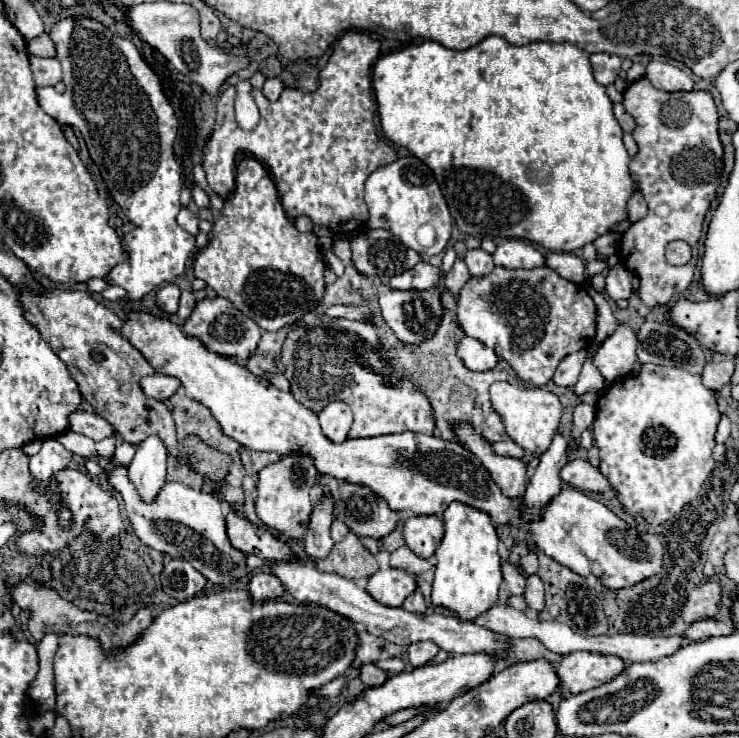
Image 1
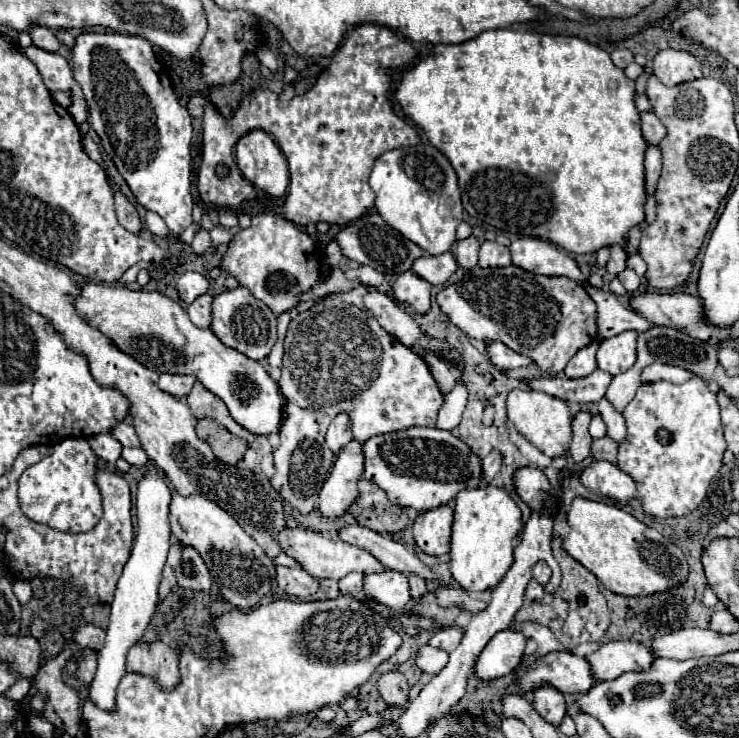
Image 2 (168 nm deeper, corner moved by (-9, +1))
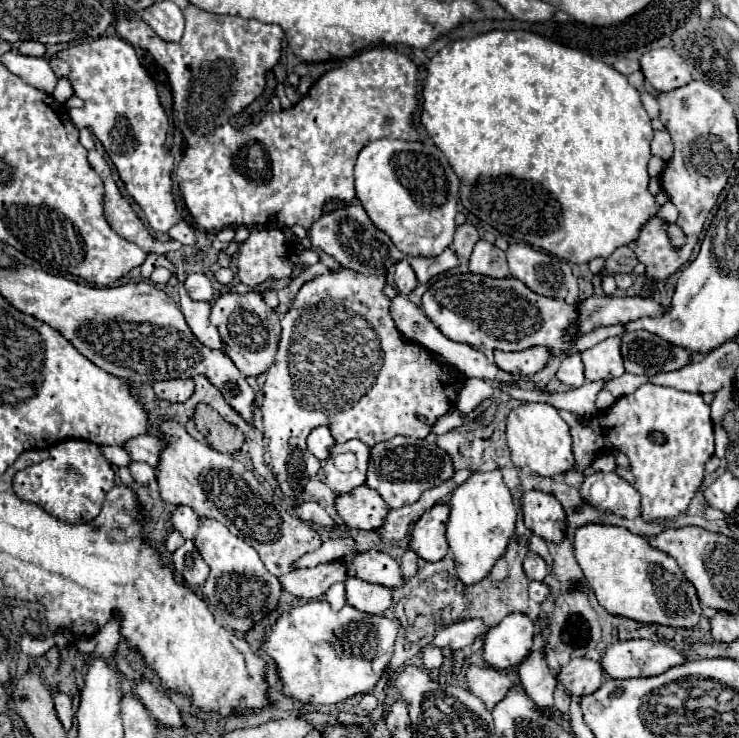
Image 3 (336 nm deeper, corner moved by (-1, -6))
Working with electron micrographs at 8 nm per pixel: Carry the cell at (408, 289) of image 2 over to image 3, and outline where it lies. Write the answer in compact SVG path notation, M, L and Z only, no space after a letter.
M402 259L394 265L394 283L402 295L408 295L418 285L418 279L416 279L414 269L410 267L408 259Z

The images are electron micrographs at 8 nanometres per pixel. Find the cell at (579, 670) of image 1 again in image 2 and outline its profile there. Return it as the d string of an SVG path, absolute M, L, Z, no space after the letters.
M608 642L594 654L586 656L596 680L616 680L624 672L650 668L654 656L650 648L638 642Z

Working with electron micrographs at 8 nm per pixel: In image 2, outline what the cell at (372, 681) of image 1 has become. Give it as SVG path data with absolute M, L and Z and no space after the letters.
M398 670L384 672L378 680L378 692L390 706L404 706L408 698L406 676Z

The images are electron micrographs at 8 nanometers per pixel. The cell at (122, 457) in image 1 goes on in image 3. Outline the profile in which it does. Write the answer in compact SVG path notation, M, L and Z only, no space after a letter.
M134 461L128 469L130 469L130 473L132 473L132 477L134 477L134 481L138 485L148 485L150 481L156 479L156 473L154 473L154 469L148 463L136 463Z

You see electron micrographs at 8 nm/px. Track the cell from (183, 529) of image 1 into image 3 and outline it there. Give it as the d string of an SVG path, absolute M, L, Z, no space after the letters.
M180 505L172 513L172 525L182 533L182 537L188 537L196 543L198 551L202 551L204 561L210 565L210 575L204 583L204 593L212 609L216 609L216 615L220 621L236 631L236 635L244 637L258 621L264 619L264 615L272 613L278 605L282 585L276 575L272 575L260 555L254 547L250 547L240 537L232 535L226 525L214 521L214 519L202 519L194 515L194 511L186 505Z

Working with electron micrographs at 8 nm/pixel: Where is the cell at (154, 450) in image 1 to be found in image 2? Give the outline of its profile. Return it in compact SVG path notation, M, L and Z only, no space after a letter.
M150 466L144 474L144 478L138 482L138 494L136 494L136 516L138 516L138 532L134 540L132 554L124 566L124 572L116 584L114 600L112 600L112 612L110 612L110 624L106 630L106 644L98 652L98 670L90 686L90 698L94 704L102 710L114 708L114 696L116 686L120 678L126 674L126 652L132 644L136 644L144 632L146 626L152 620L152 614L156 610L158 600L158 584L162 576L162 568L166 564L168 548L170 548L170 526L168 526L168 506L170 506L170 488L166 484L164 472L156 466Z

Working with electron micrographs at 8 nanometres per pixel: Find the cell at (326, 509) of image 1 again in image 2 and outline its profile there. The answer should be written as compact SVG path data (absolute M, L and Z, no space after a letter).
M352 440L338 456L336 464L320 490L318 512L324 518L338 520L354 502L356 482L362 478L362 450L360 442Z

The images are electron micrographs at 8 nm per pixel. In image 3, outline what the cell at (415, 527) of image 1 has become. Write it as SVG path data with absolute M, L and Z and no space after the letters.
M436 503L418 523L412 527L410 545L424 561L440 561L448 555L448 541L446 541L446 523L450 515L450 505Z

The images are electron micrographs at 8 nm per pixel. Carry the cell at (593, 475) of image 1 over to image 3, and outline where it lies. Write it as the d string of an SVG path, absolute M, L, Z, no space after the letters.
M594 473L584 479L580 495L598 511L610 511L618 517L634 519L640 511L640 495L616 473Z

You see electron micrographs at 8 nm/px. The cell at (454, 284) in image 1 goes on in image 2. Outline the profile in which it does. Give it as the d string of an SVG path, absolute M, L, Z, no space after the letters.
M466 238L466 240L460 240L458 244L454 244L452 252L454 252L454 258L458 262L460 268L464 270L472 270L476 264L478 264L478 240L476 238Z

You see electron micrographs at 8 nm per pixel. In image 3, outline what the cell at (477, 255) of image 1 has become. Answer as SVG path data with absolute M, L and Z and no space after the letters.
M480 239L474 245L474 251L470 255L470 273L488 275L488 277L496 277L496 279L510 277L506 253L502 249L498 249L494 243Z

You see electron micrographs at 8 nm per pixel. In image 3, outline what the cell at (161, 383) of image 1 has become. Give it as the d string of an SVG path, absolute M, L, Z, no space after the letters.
M174 379L174 381L158 381L152 385L156 397L168 399L174 403L184 403L194 393L194 381L192 379Z

